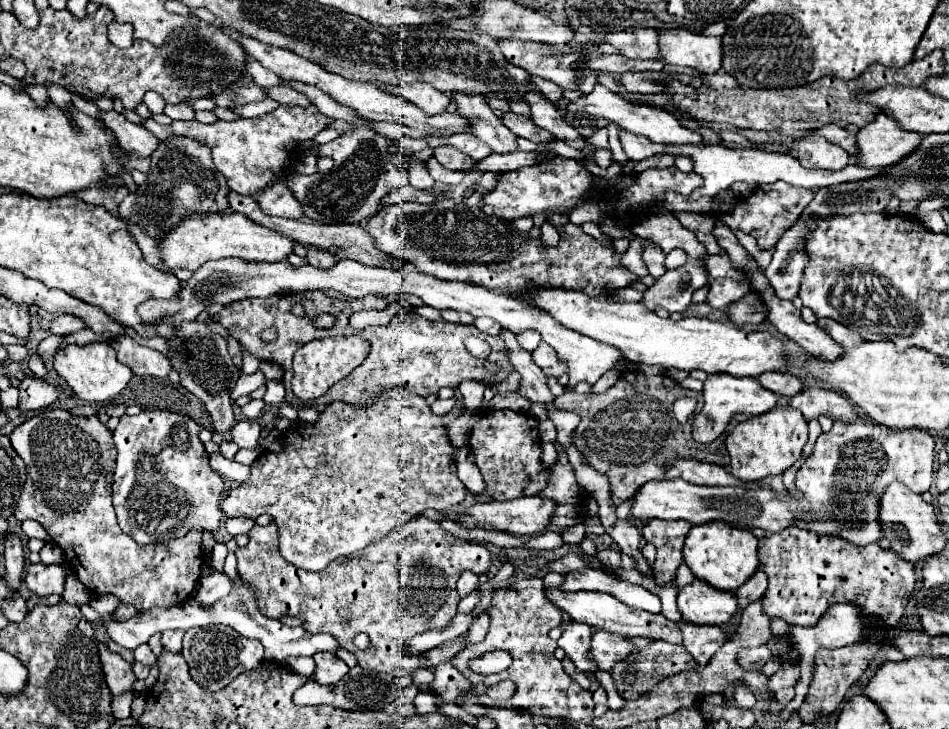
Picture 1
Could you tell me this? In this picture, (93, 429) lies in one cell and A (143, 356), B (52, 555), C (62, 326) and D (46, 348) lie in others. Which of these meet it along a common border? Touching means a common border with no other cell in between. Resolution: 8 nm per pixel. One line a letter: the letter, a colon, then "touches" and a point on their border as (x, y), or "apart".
A: apart
B: touches (61, 549)
C: apart
D: apart

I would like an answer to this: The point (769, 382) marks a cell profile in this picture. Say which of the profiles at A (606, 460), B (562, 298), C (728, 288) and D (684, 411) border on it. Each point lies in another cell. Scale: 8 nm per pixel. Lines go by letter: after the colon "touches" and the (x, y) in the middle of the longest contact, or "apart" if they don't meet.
A: apart
B: touches (772, 370)
C: apart
D: apart

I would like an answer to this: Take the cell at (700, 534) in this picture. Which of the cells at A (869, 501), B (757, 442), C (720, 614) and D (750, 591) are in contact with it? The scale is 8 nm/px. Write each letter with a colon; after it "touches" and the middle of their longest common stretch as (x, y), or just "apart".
A: touches (712, 521)
B: apart
C: touches (714, 587)
D: touches (746, 581)

